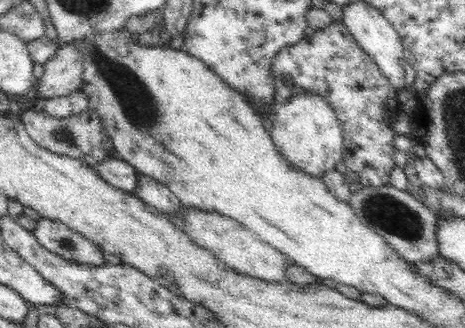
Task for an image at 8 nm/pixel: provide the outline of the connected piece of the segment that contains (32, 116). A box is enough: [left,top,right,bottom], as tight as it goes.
[19,106,116,167]

